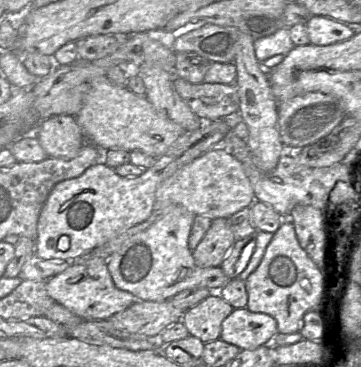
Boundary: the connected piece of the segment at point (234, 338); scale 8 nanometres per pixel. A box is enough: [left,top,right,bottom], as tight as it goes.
[219,307,277,350]

